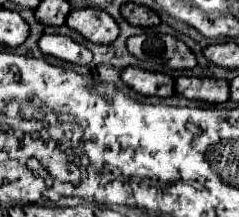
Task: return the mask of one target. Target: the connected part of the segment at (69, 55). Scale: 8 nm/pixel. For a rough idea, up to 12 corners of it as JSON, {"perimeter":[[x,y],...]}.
{"perimeter":[[44,34],[42,54],[64,62],[92,62],[92,52],[68,36]]}

